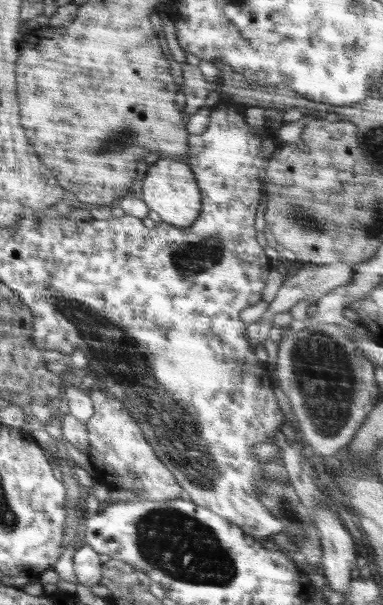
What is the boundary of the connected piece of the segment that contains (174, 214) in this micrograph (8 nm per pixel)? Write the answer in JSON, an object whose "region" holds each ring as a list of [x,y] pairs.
{"region":[[[162,156],[149,165],[141,192],[145,204],[161,217],[161,222],[185,228],[193,225],[195,219],[199,217],[202,205],[199,186],[194,172],[180,159]]]}

